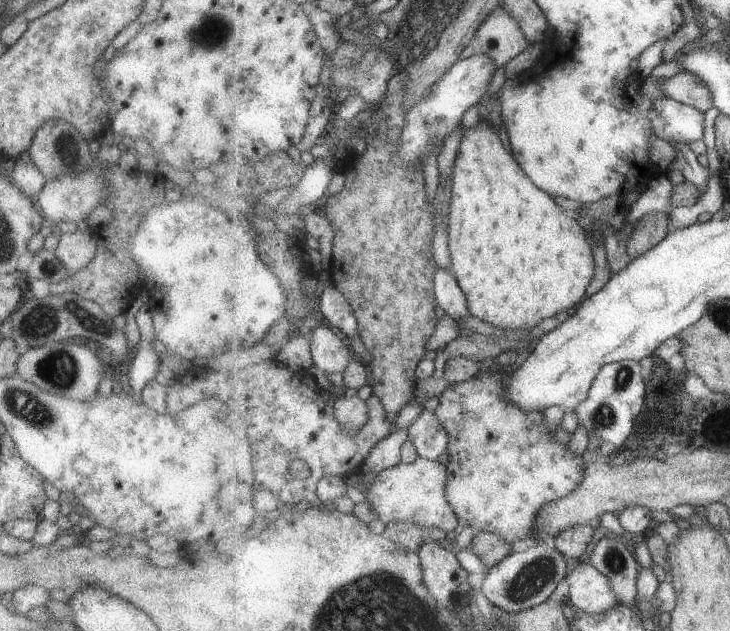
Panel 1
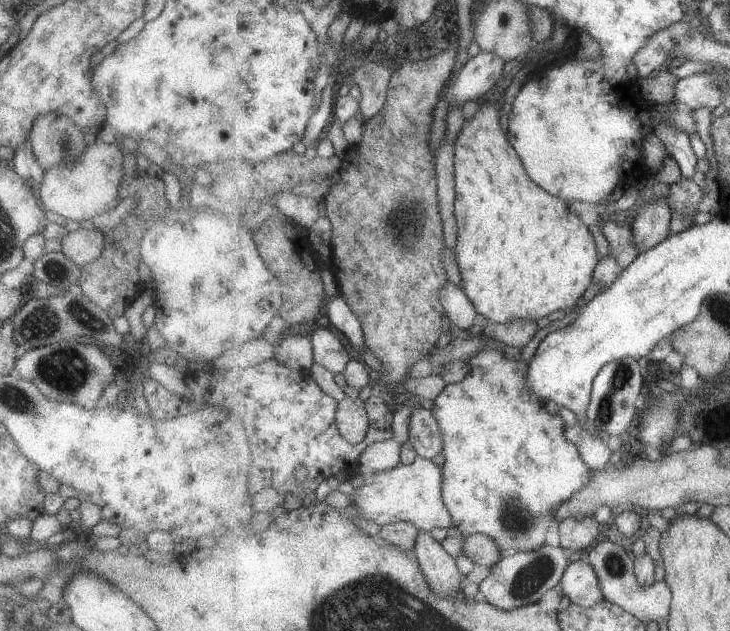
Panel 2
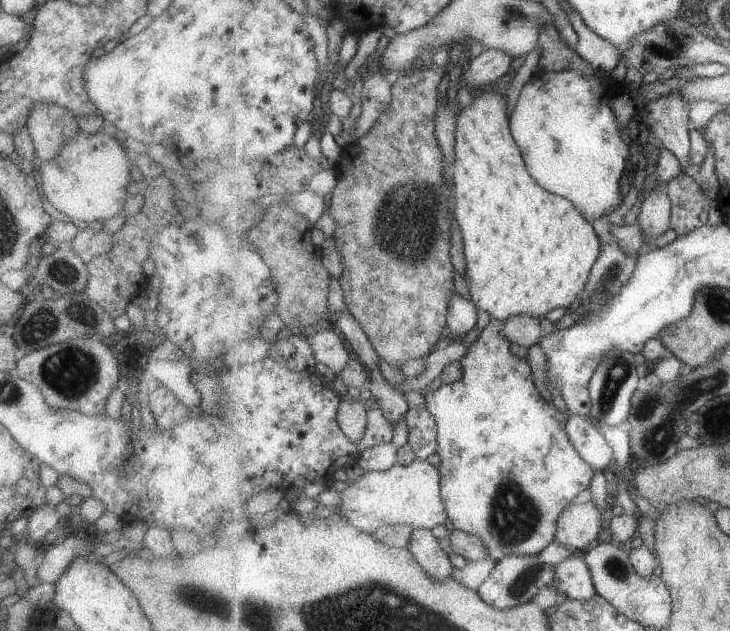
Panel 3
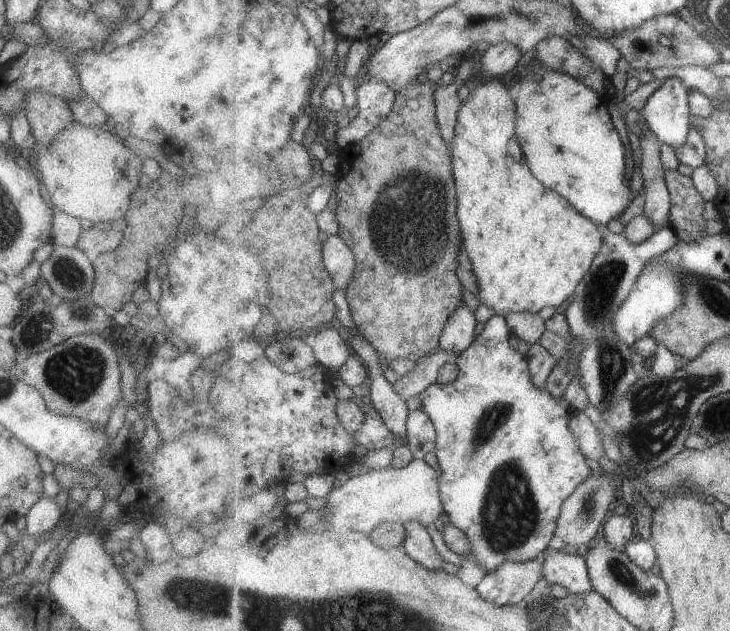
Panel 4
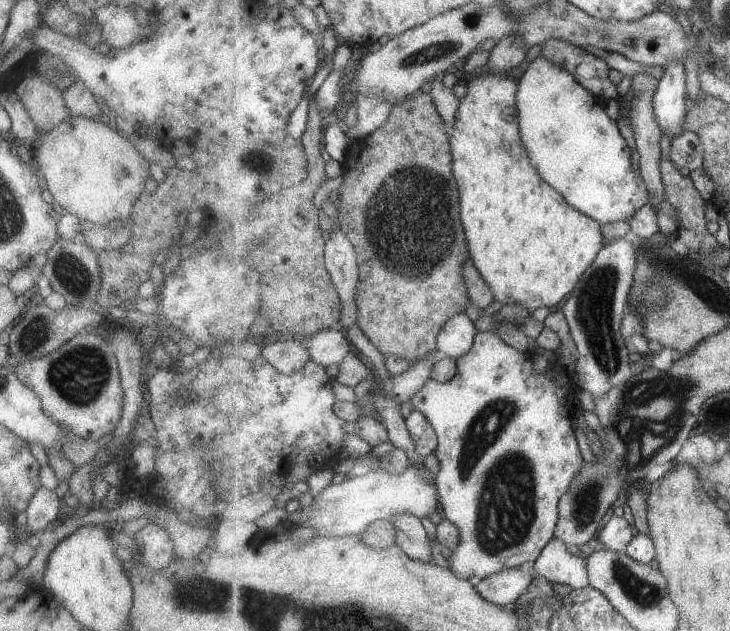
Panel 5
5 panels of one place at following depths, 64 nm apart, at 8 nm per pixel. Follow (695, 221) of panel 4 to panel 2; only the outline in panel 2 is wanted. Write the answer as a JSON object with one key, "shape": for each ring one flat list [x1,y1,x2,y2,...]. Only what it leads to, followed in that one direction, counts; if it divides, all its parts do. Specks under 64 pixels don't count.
{"shape":[[682,177,677,183,669,186,666,200,672,208,673,215,695,216,701,200,703,200,705,188,699,186,690,177]]}

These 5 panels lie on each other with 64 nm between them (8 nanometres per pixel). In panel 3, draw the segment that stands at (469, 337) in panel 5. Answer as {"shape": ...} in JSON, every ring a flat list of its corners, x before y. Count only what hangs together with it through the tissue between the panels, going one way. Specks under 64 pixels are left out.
{"shape":[[451,296,449,300,449,314,448,314,448,329,452,337,449,338,448,343,463,342,461,336,467,334,478,325,478,306,473,302,459,296]]}

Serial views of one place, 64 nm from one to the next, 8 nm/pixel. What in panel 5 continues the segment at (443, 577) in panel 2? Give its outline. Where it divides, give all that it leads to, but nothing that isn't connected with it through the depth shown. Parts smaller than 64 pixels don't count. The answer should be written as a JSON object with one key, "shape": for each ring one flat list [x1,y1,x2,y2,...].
{"shape":[[397,514,395,518,391,518,391,522,399,530,396,544,404,548,411,558,432,562,433,546,425,530,425,524,420,519,413,514]]}

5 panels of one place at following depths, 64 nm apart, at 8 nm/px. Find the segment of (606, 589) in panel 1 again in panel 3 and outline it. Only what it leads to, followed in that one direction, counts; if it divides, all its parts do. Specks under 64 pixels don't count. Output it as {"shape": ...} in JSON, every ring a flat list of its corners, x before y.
{"shape":[[577,553,557,566,552,585,564,592,568,598,583,602,598,594,591,567,584,557,578,556]]}

